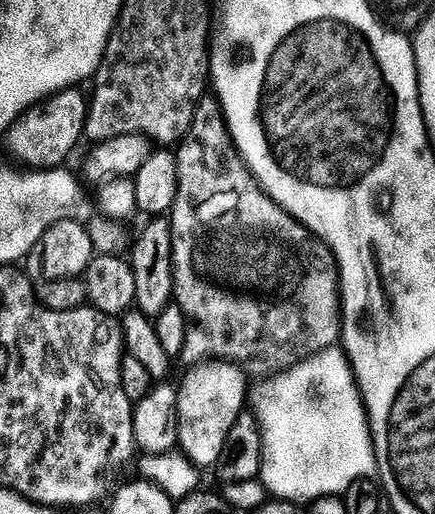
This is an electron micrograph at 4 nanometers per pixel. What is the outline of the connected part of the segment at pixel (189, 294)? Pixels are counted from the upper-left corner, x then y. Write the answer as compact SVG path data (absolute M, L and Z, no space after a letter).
M207 95L202 98L188 135L177 146L176 156L178 158L178 190L176 203L168 214L174 244L173 300L186 312L187 318L193 324L195 321L203 329L201 332L204 336L212 339L213 356L238 366L247 378L269 379L286 372L293 365L299 365L302 361L315 357L325 349L335 348L342 336L342 295L338 280L338 264L334 261L334 255L326 245L311 234L309 229L305 229L294 217L280 208L252 176L250 168L247 167L233 139L230 138L230 128L226 126L226 119L222 115L222 106L218 104L217 96Z

